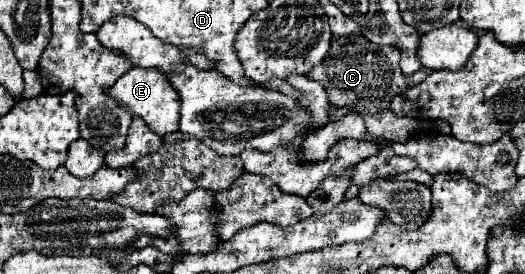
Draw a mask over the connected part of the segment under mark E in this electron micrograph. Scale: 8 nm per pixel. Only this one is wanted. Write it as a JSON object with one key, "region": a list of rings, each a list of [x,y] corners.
{"region":[[[130,68],[122,78],[118,78],[118,82],[108,90],[110,96],[114,96],[116,100],[120,100],[120,104],[124,104],[132,116],[140,116],[144,118],[144,122],[150,126],[152,132],[156,132],[158,136],[166,136],[172,132],[178,132],[178,122],[180,122],[180,96],[178,92],[172,88],[168,74],[158,70],[158,68]]]}

